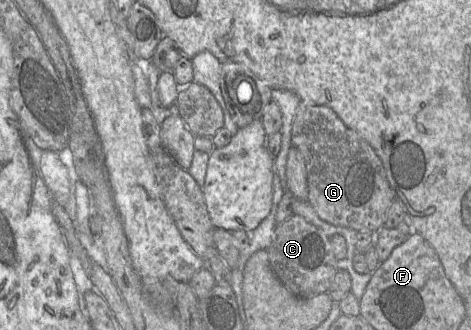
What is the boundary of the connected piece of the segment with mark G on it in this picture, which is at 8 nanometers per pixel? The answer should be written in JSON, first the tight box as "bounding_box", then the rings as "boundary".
{"bounding_box":[291,101,396,232],"boundary":[[[300,101],[291,130],[292,146],[304,160],[308,198],[318,216],[326,222],[360,231],[377,232],[384,227],[386,215],[396,195],[385,175],[382,162],[371,145],[349,128],[330,107]]]}

